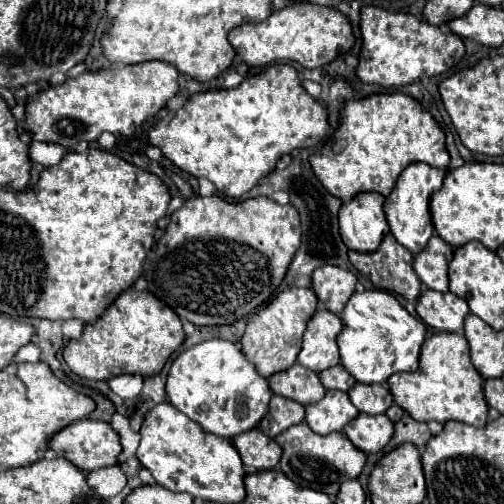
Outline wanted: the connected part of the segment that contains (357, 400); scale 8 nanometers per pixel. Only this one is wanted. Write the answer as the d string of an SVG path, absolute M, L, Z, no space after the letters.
M357 383L351 391L349 391L351 403L367 415L379 415L385 413L391 403L393 403L393 395L389 391L387 385L379 385L379 383L371 383L371 385L363 385Z

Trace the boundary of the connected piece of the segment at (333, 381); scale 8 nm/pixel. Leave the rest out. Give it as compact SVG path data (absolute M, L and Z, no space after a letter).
M341 365L321 371L319 379L327 389L339 389L339 391L349 391L357 383L355 379L351 379L351 375Z

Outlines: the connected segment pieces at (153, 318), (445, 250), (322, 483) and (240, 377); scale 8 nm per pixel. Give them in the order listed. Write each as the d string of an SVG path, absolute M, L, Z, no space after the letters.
M129 289L127 293L121 293L115 303L101 315L101 319L97 319L95 323L87 323L83 337L79 339L71 339L63 351L63 357L67 361L67 365L71 367L71 371L83 379L93 379L93 381L107 381L111 377L117 375L143 375L143 377L151 377L157 375L163 365L167 363L167 359L181 347L185 339L183 333L183 325L181 319L171 311L171 307L167 307L161 299L155 299L155 295L151 295L149 291L135 291Z
M433 235L427 243L427 249L415 255L415 273L421 283L433 291L447 293L449 291L449 263L451 263L453 247L445 243L439 235Z
M299 423L299 425L283 431L279 437L275 437L275 441L283 449L279 469L297 485L309 487L315 491L323 491L325 495L329 495L331 501L337 499L337 493L339 493L339 487L343 481L357 479L361 475L361 471L365 469L367 455L363 451L359 451L339 431L323 437L323 435L313 433L311 427L307 427L307 423Z
M209 339L183 351L173 361L167 377L167 397L175 409L197 421L207 433L233 439L259 427L263 415L267 415L273 391L269 381L257 373L255 365L245 359L235 343Z

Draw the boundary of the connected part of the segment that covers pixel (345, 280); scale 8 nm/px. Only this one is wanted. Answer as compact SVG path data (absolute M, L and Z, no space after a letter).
M323 265L313 271L313 291L319 297L319 303L329 311L341 315L347 299L355 293L357 277L341 267Z

